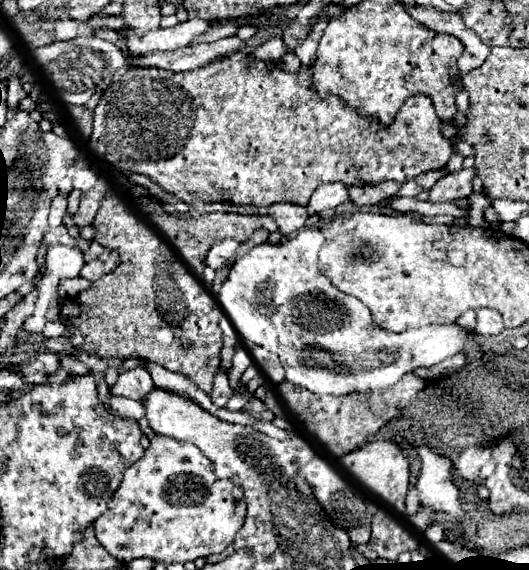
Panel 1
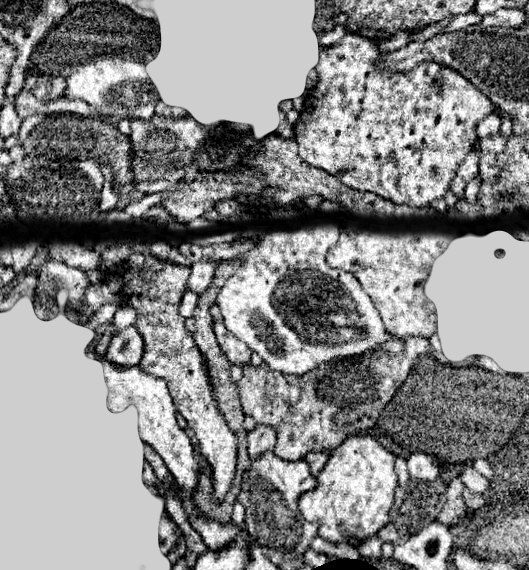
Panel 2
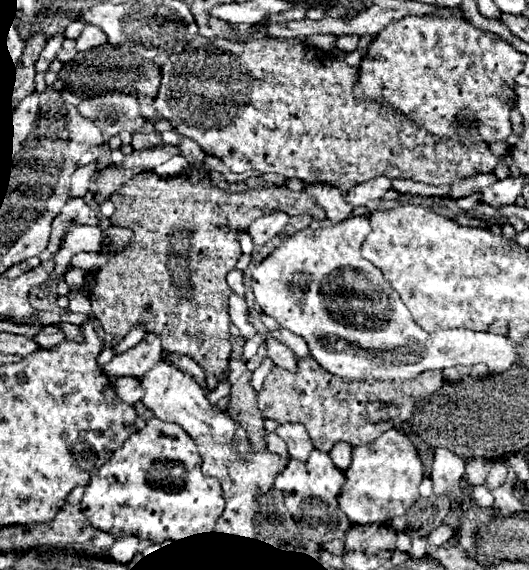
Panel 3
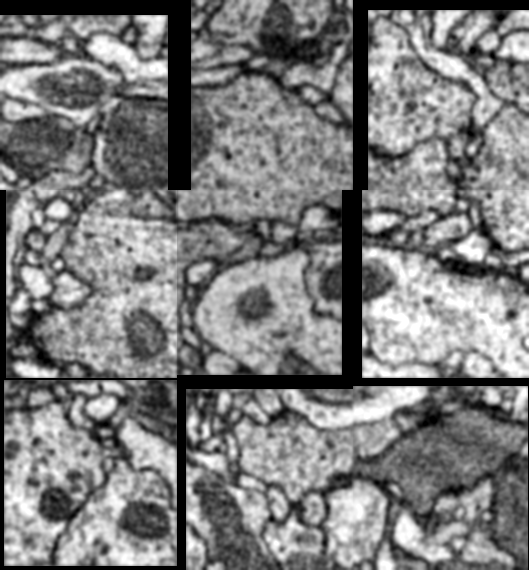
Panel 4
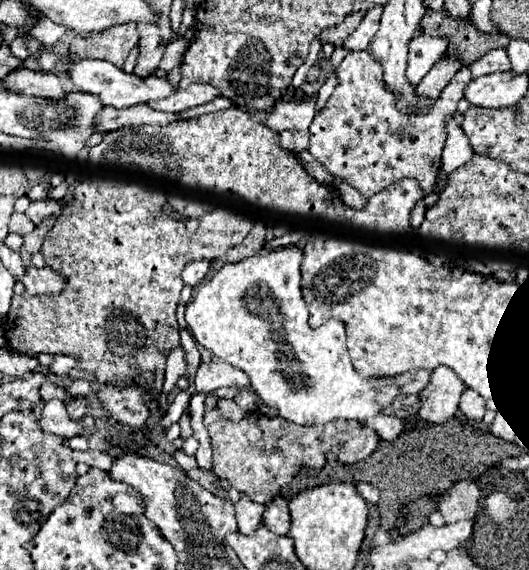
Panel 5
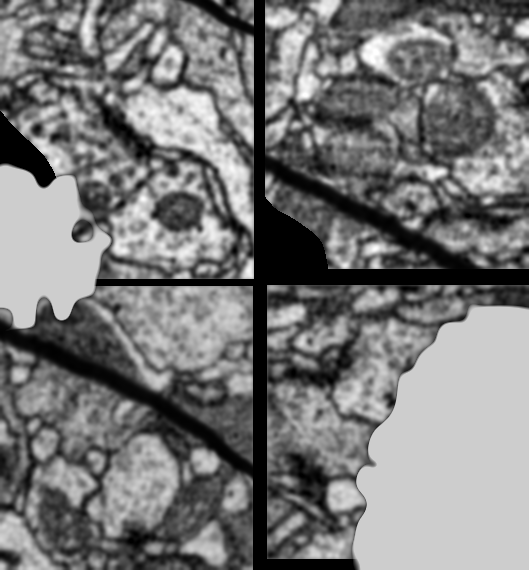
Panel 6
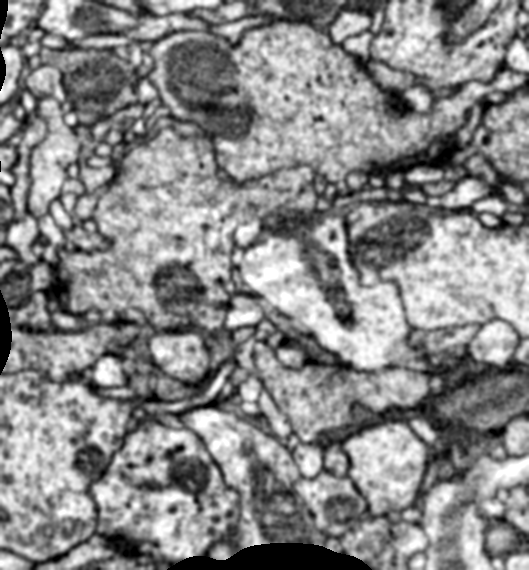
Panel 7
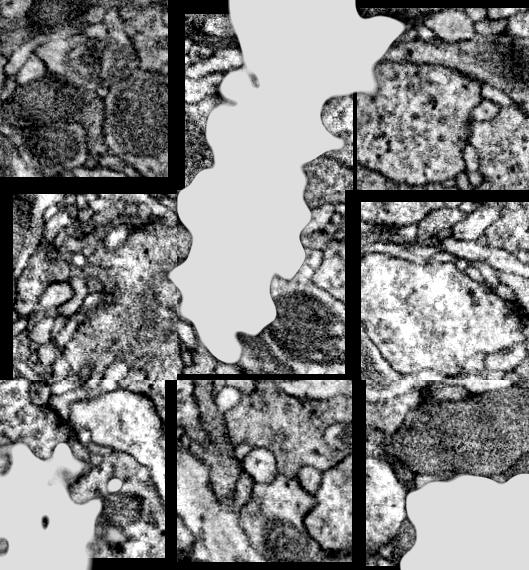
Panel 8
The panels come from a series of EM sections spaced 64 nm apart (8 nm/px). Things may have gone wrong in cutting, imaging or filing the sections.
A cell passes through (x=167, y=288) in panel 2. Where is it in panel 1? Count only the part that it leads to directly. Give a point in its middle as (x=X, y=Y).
(x=162, y=303)

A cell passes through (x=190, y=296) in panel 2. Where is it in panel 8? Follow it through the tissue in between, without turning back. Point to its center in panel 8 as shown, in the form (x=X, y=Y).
(x=186, y=333)

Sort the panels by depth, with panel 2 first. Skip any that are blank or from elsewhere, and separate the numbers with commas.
2, 6, 8, 3, 1, 4, 5, 7

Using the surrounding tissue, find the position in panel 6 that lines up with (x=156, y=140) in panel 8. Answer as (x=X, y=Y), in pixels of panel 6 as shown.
(x=465, y=144)

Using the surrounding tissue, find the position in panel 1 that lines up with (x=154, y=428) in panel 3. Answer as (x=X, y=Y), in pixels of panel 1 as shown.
(x=160, y=445)

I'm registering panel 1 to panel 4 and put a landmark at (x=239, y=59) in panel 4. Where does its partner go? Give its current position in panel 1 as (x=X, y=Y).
(x=218, y=38)

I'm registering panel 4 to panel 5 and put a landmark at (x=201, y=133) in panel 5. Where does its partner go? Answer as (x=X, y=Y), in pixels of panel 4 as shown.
(x=228, y=92)

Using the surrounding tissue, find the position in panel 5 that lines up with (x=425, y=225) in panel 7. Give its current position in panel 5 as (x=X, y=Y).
(x=372, y=266)

